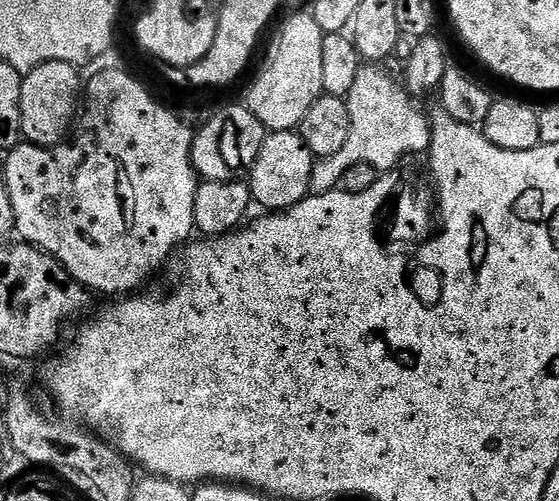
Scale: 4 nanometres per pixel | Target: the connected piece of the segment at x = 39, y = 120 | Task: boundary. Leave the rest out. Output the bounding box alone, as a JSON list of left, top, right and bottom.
[22,61,82,147]

